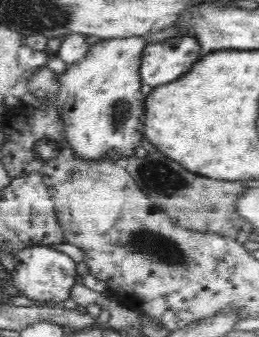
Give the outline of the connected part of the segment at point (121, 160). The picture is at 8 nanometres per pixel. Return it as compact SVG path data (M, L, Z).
M132 36L100 40L91 46L90 51L80 61L74 62L59 76L59 85L54 96L55 111L61 121L61 137L66 142L70 153L79 161L108 161L124 167L125 162L136 157L136 149L141 147L145 135L143 121L146 95L140 90L142 81L138 77L139 57L146 45L144 36Z

